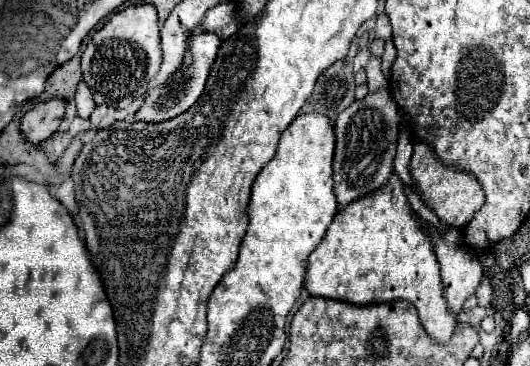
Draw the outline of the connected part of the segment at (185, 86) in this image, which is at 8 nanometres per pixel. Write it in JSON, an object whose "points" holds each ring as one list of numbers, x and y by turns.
{"points":[[198,31,198,33,190,33,188,35,188,49,186,53,190,55,188,63,180,67,180,71,184,71,184,77,174,77,174,79,168,79,166,85,160,85,158,89,150,91,148,97,144,99,142,107,134,113,134,121,144,121,144,123,162,123,166,119,174,119,176,115,182,115,184,111,188,111,196,101,198,97,204,93,204,87,206,87,206,79,208,79,208,73,212,69,212,63,216,59,216,53,222,45,222,39,214,33,208,33,208,31]]}

